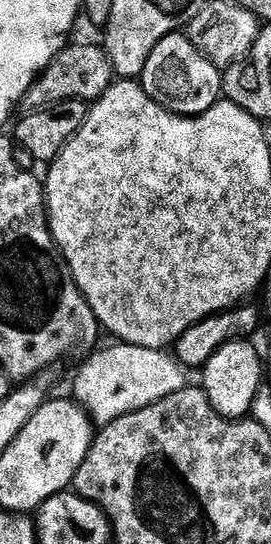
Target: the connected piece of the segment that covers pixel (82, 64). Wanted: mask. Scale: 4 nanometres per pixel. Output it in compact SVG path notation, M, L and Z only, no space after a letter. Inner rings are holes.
M66 44L65 48L58 53L56 59L39 74L37 82L25 92L20 108L26 114L49 109L64 101L77 100L92 103L98 101L113 86L115 80L113 62L104 48L100 44L73 44Z

